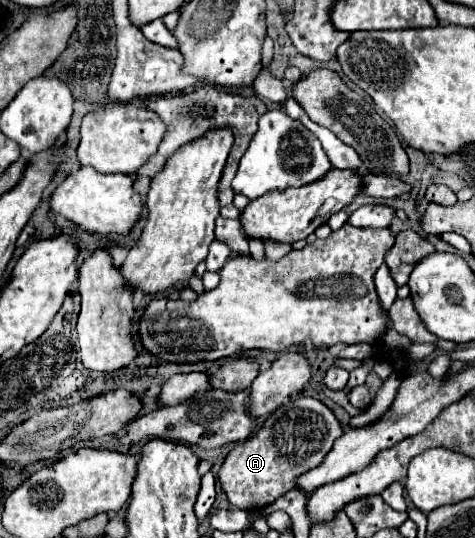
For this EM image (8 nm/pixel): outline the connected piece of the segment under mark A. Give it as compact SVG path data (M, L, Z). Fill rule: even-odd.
M303 397L289 405L281 405L265 419L263 427L253 437L229 451L223 467L219 469L219 481L229 503L245 511L259 511L271 505L277 497L295 487L299 475L317 467L331 451L333 441L341 435L343 427L331 409L319 399Z

